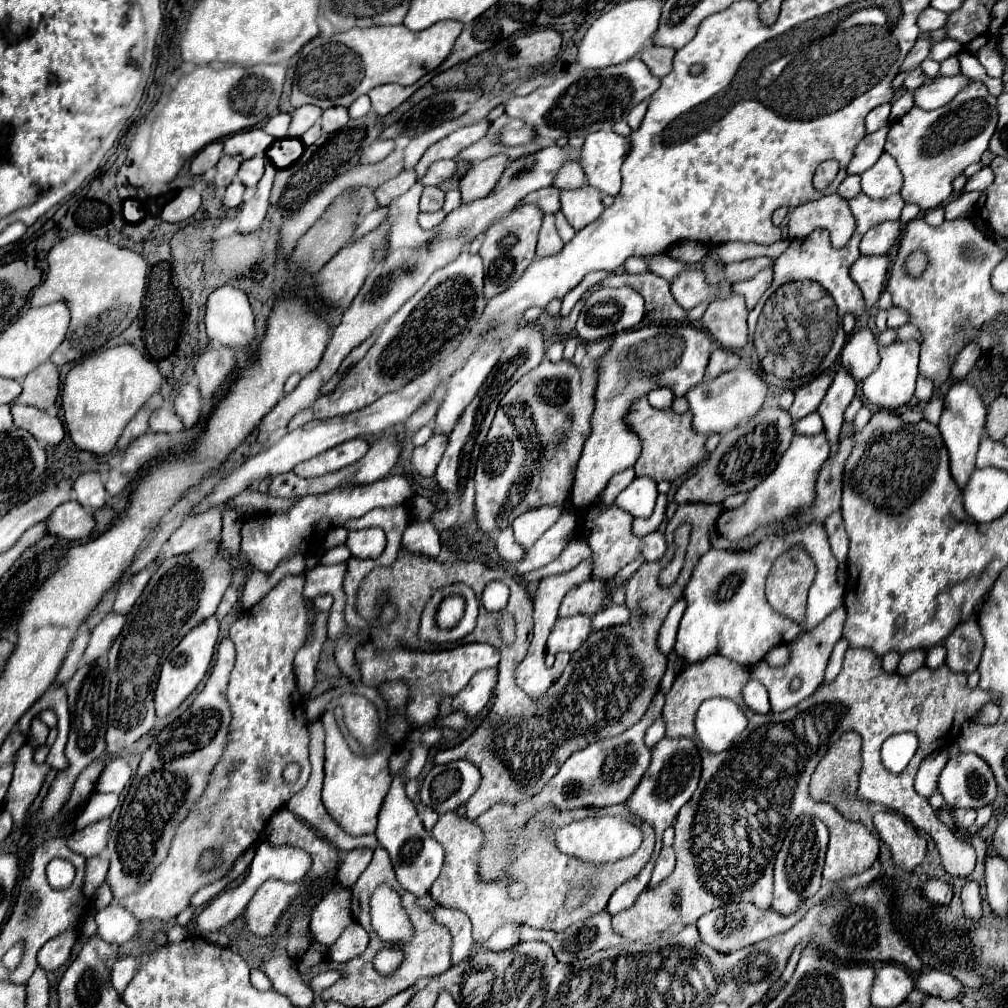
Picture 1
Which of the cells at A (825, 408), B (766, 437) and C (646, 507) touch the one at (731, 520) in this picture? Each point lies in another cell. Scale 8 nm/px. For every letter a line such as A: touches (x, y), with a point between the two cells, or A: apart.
A: touches (828, 442)
B: touches (776, 464)
C: apart

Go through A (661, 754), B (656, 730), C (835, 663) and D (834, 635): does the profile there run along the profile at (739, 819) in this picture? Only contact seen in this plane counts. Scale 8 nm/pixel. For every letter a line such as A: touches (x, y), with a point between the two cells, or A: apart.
A: touches (696, 787)
B: touches (664, 725)
C: touches (840, 669)
D: touches (799, 702)

